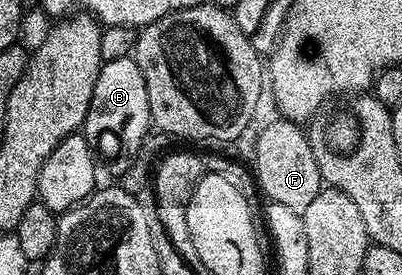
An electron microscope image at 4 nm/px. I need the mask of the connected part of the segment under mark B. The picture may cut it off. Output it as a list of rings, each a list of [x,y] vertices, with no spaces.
[[[135,57],[104,62],[82,127],[84,139],[99,153],[101,150],[104,154],[116,154],[121,150],[124,154],[135,156],[152,129],[150,96],[146,96],[146,80],[142,80],[142,68],[138,68]]]

